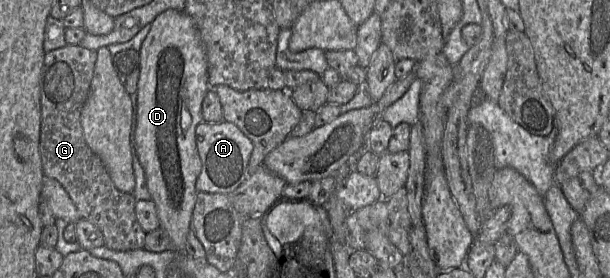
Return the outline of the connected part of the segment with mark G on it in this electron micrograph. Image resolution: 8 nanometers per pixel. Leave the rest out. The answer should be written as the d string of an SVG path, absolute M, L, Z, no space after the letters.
M67 44L62 48L45 53L40 79L41 129L39 150L44 177L58 181L76 206L81 219L97 226L104 237L104 245L116 251L144 248L146 232L137 221L135 205L137 200L131 193L119 191L111 181L100 160L88 147L80 123L81 111L88 98L97 51L77 45Z

